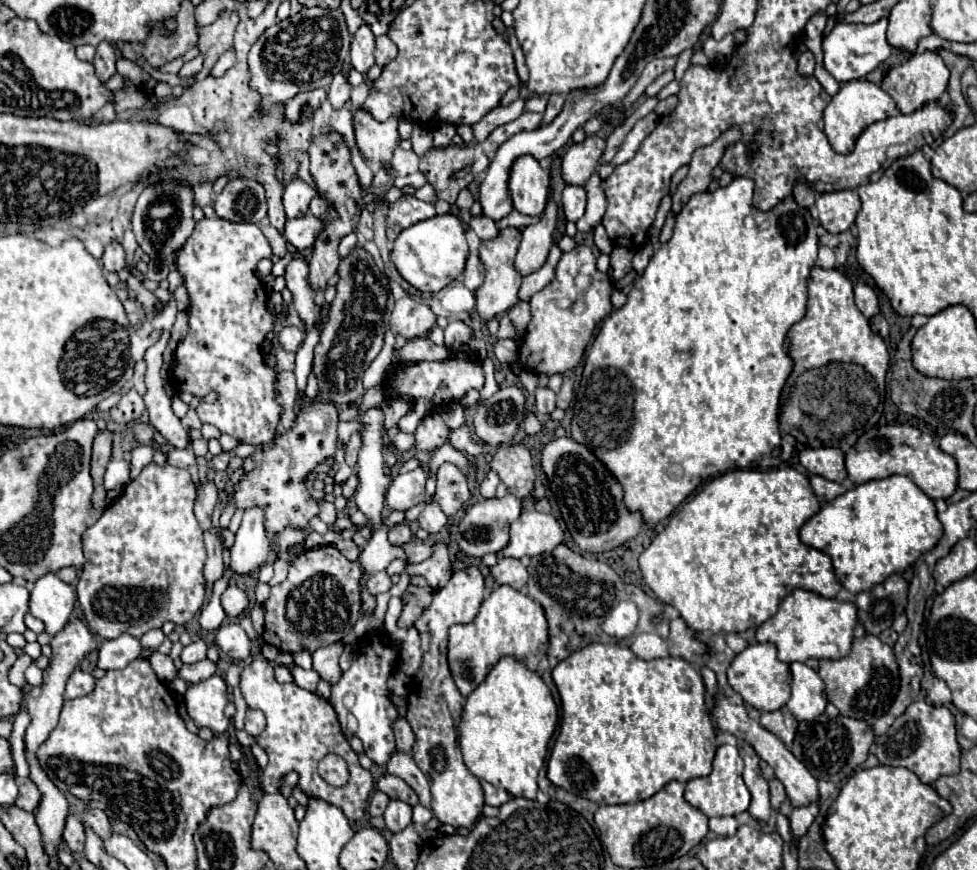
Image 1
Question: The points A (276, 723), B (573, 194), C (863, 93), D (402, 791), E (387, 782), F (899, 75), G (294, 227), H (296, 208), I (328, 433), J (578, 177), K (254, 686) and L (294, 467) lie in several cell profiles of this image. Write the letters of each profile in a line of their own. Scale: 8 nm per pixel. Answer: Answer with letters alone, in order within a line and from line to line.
A K
B
C
D E
F
G
H
I L
J

